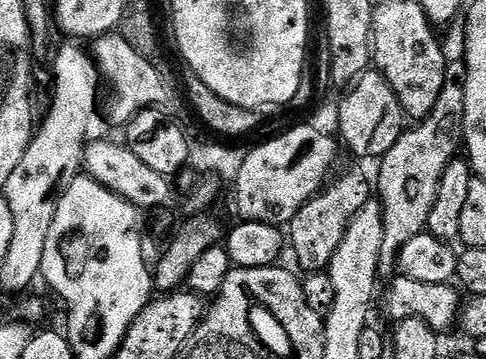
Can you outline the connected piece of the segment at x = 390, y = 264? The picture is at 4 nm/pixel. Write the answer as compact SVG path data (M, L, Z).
M450 63L445 69L445 79L431 114L402 132L399 142L379 160L381 169L377 172L375 192L383 210L383 246L377 271L381 278L392 277L397 272L397 256L403 246L428 229L431 206L435 206L435 194L439 194L439 178L443 178L443 170L447 170L463 144L464 63Z

